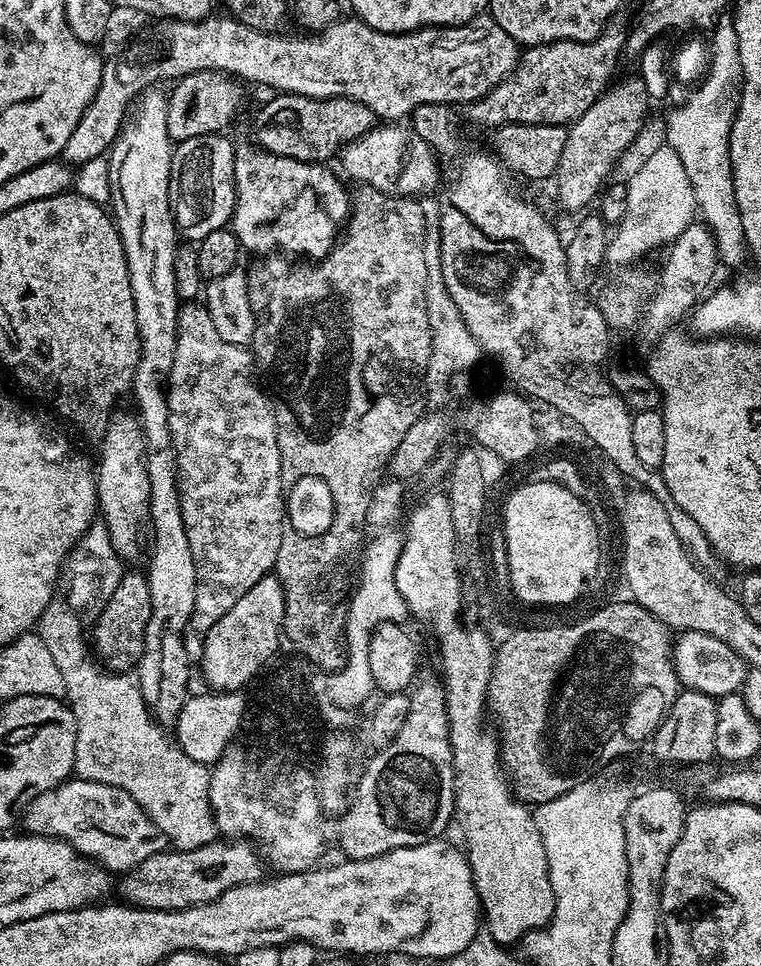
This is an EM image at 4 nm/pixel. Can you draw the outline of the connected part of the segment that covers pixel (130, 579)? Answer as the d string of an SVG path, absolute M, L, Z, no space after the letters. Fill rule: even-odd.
M143 571L128 572L116 580L114 594L110 594L104 607L96 613L90 628L90 648L101 669L113 674L128 674L139 665L144 653L146 626L150 622L151 609L150 586Z

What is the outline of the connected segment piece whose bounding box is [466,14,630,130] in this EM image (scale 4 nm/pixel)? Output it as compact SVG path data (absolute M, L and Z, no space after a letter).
M617 14L598 34L598 38L578 42L559 40L529 47L510 75L490 89L480 100L467 105L468 120L487 130L504 124L563 124L571 125L582 118L598 97L613 83L616 63L626 52L629 25Z

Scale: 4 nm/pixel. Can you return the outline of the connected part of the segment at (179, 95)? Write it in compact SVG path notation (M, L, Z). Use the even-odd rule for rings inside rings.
M195 72L175 81L173 92L167 93L166 130L174 142L214 136L223 133L232 124L240 108L240 92L237 81L222 72Z

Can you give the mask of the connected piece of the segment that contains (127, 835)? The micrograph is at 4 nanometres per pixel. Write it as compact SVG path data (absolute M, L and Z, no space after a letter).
M69 779L44 792L28 805L22 816L29 833L34 836L53 836L64 840L83 856L91 856L109 873L123 874L146 862L154 854L165 851L166 841L158 826L118 786L106 786L97 780Z

